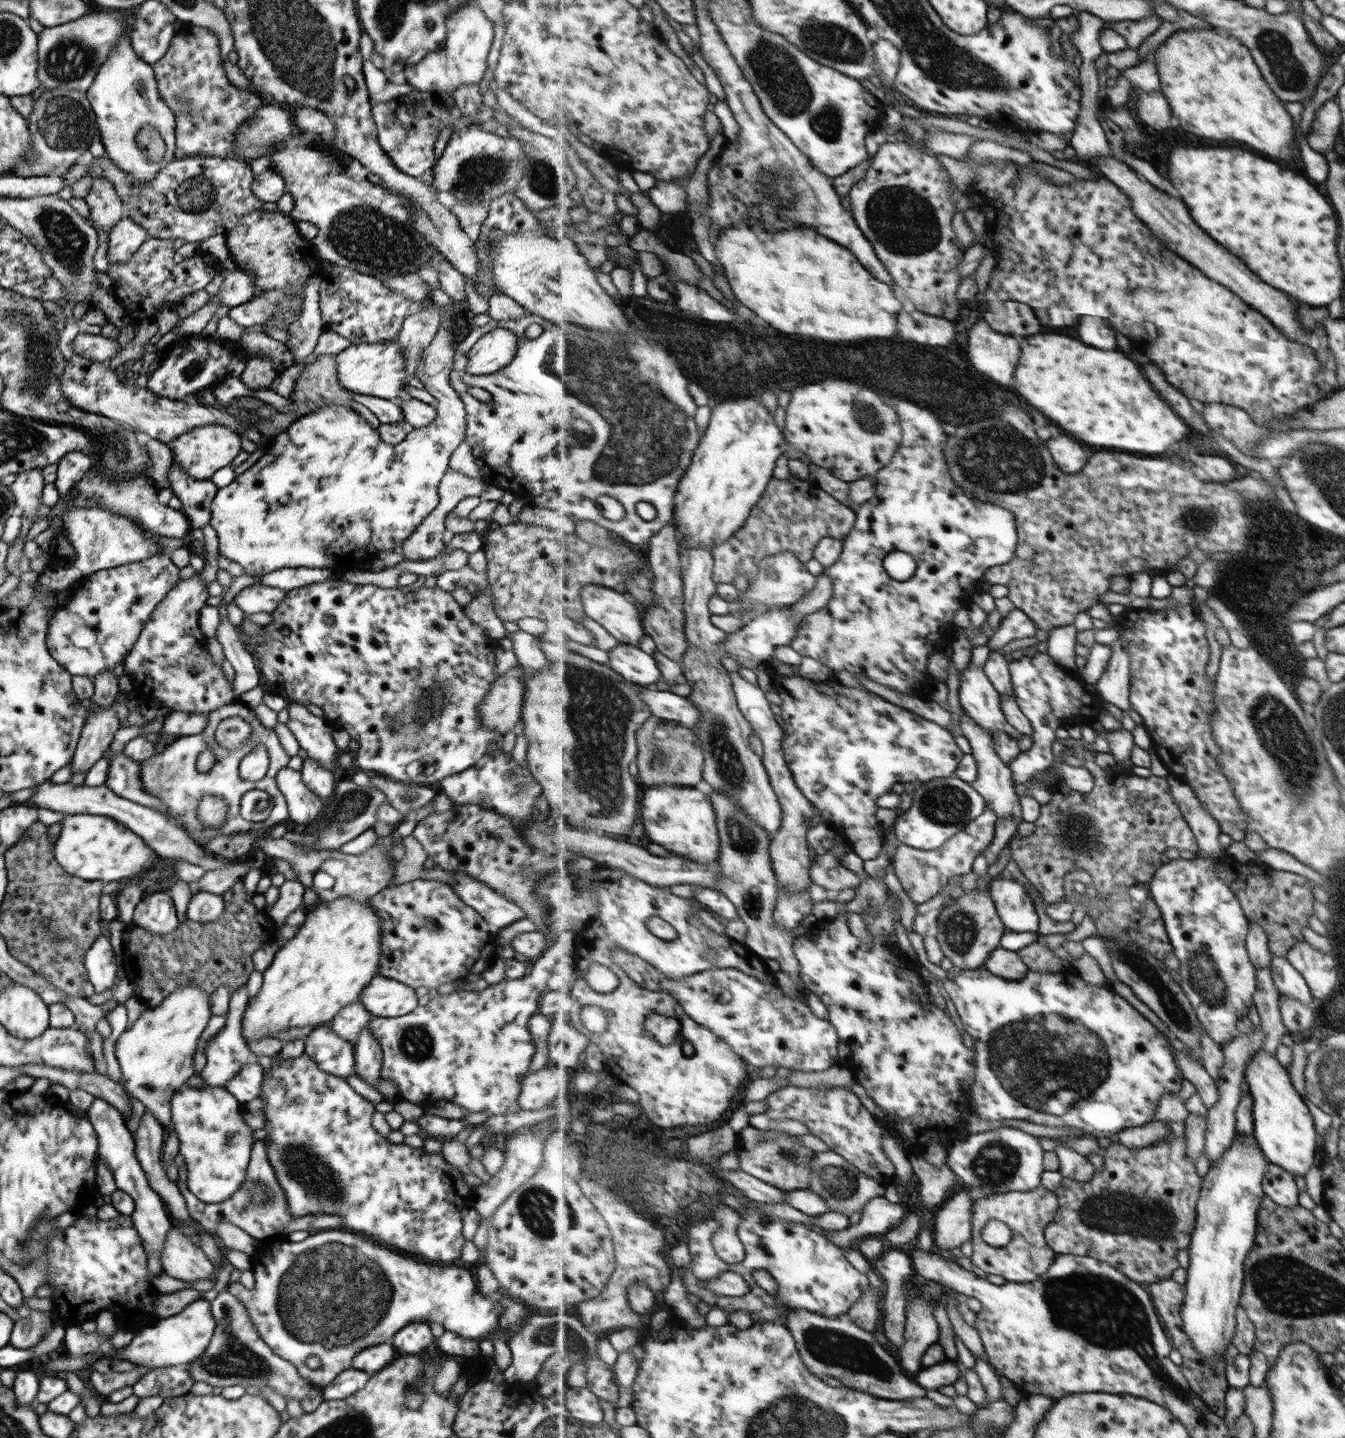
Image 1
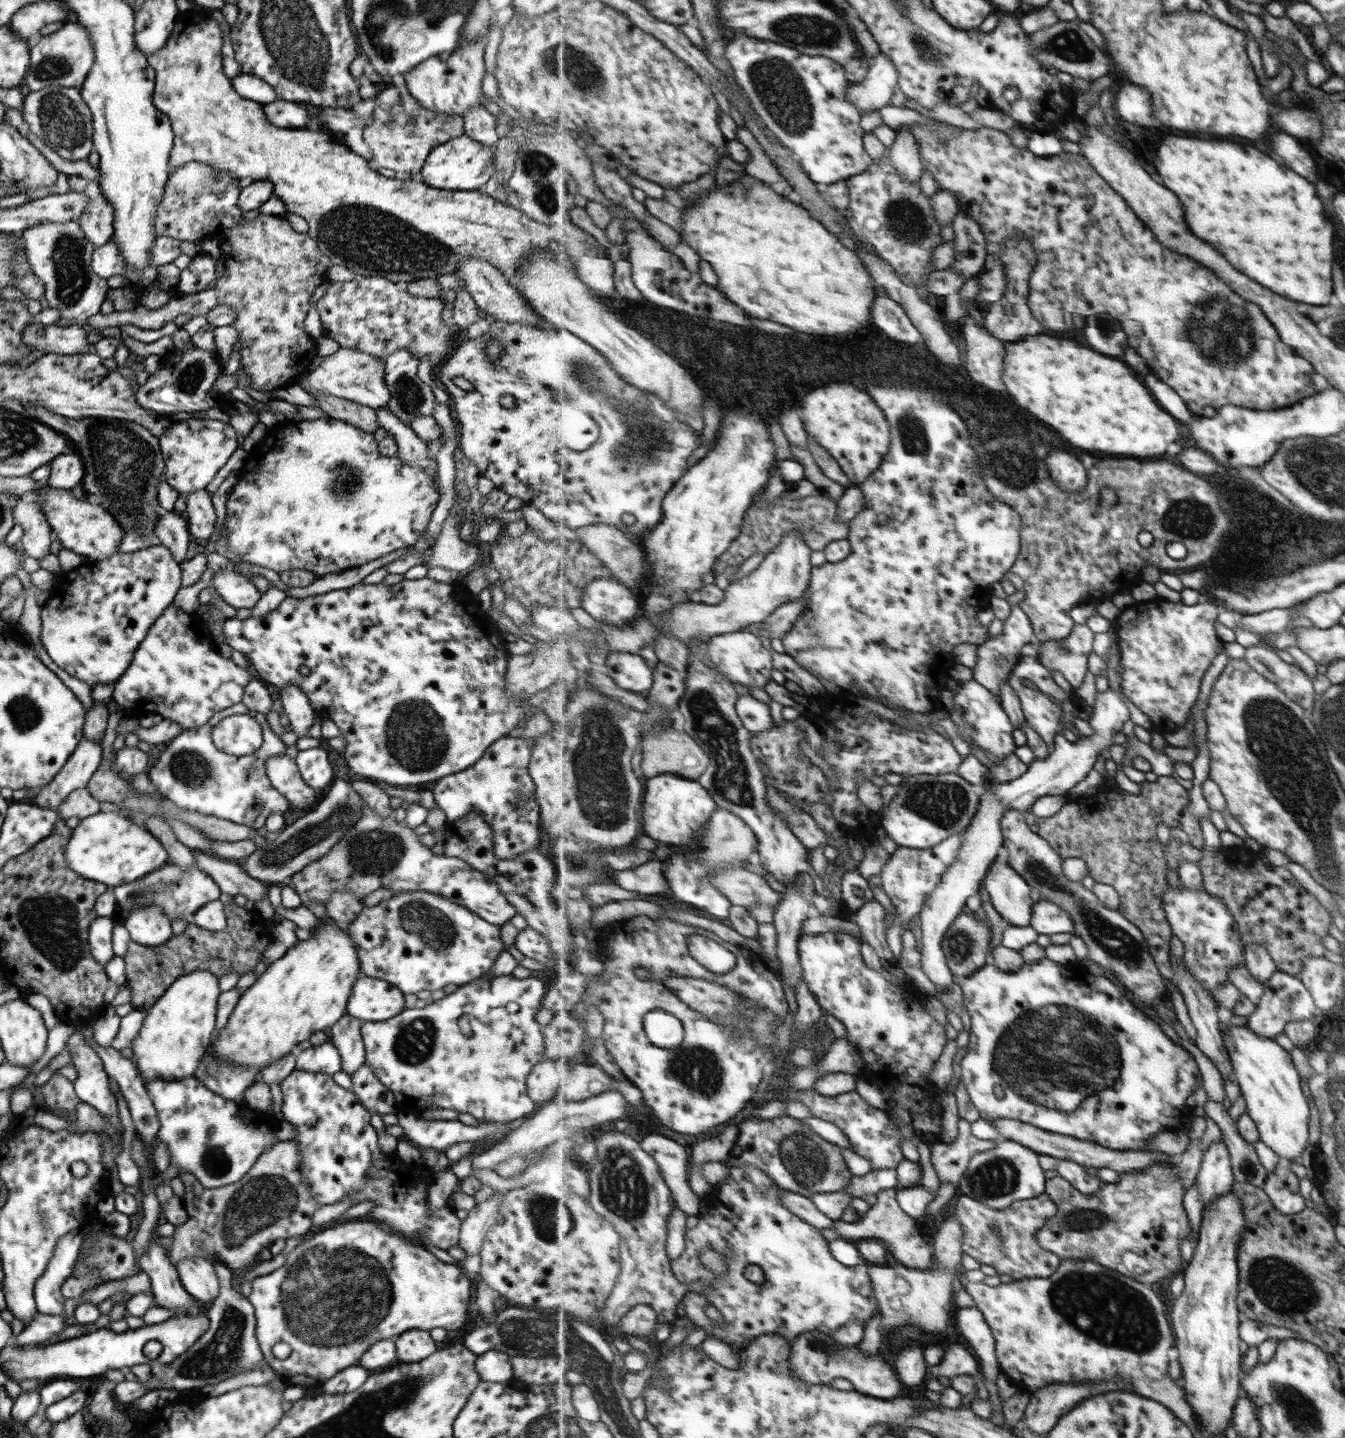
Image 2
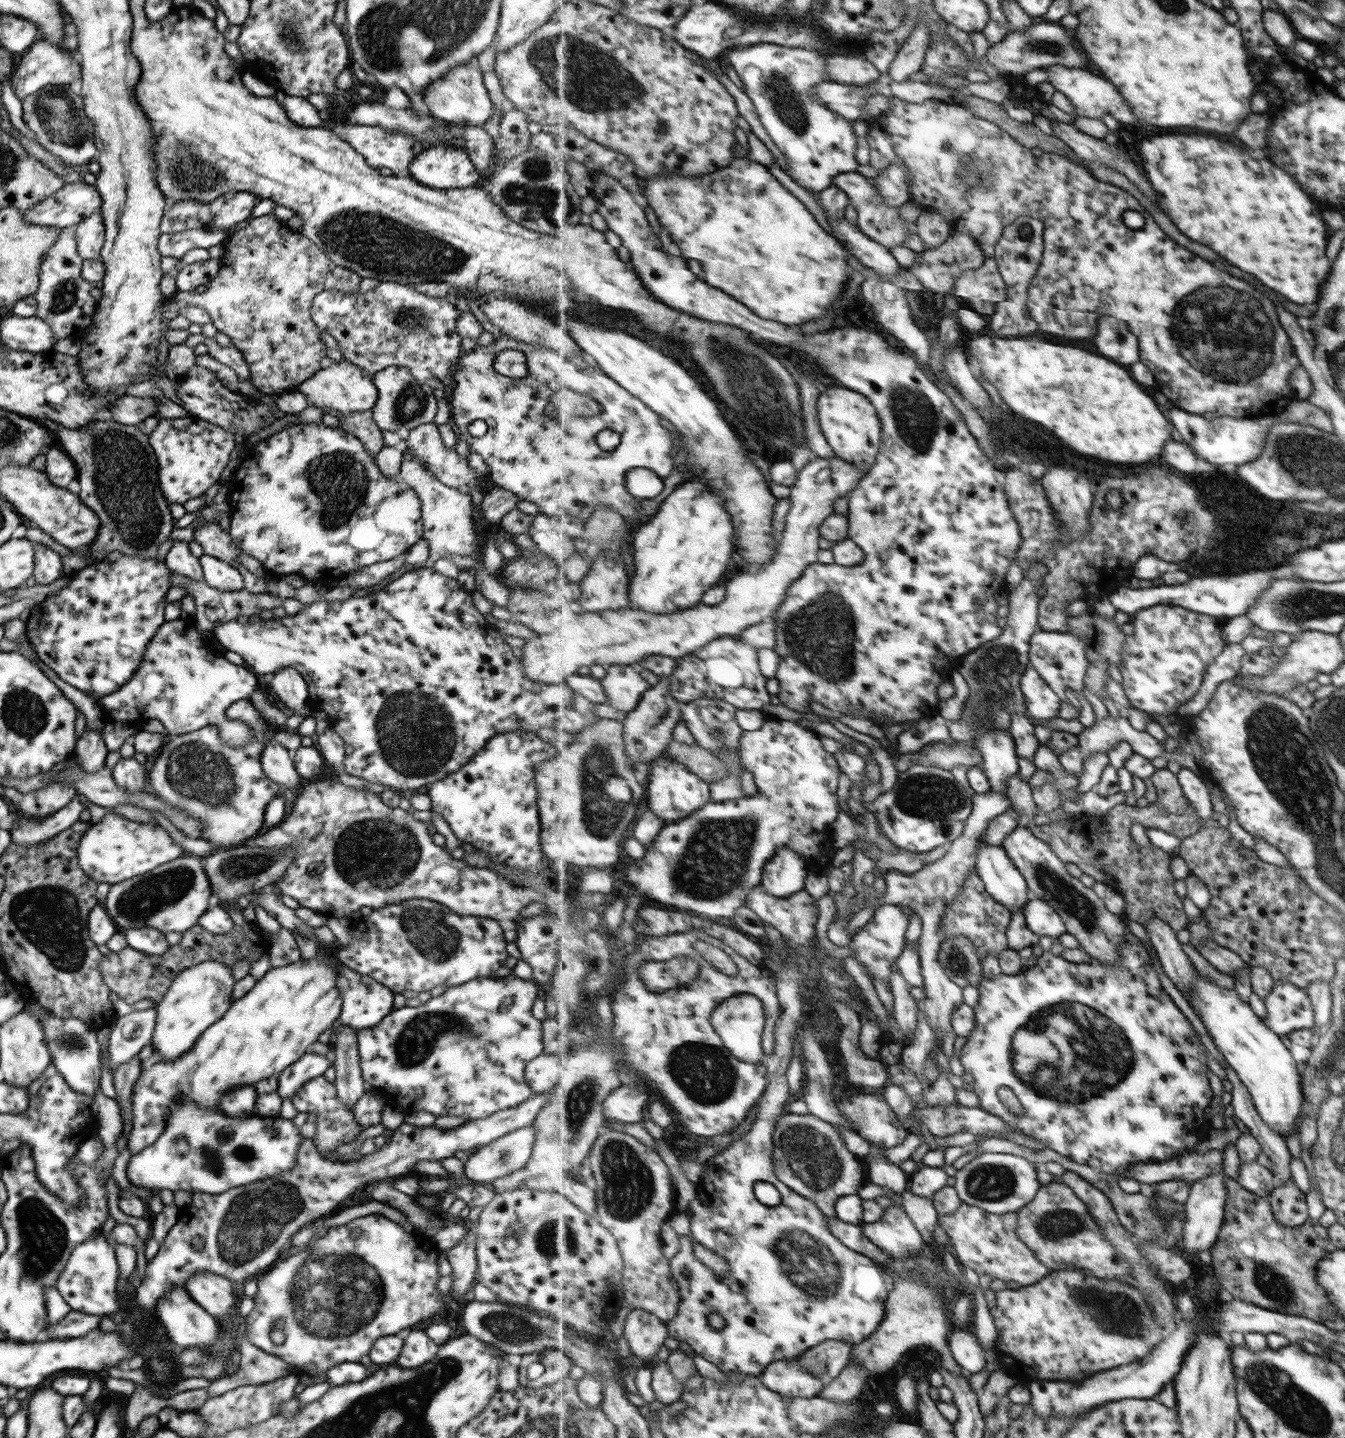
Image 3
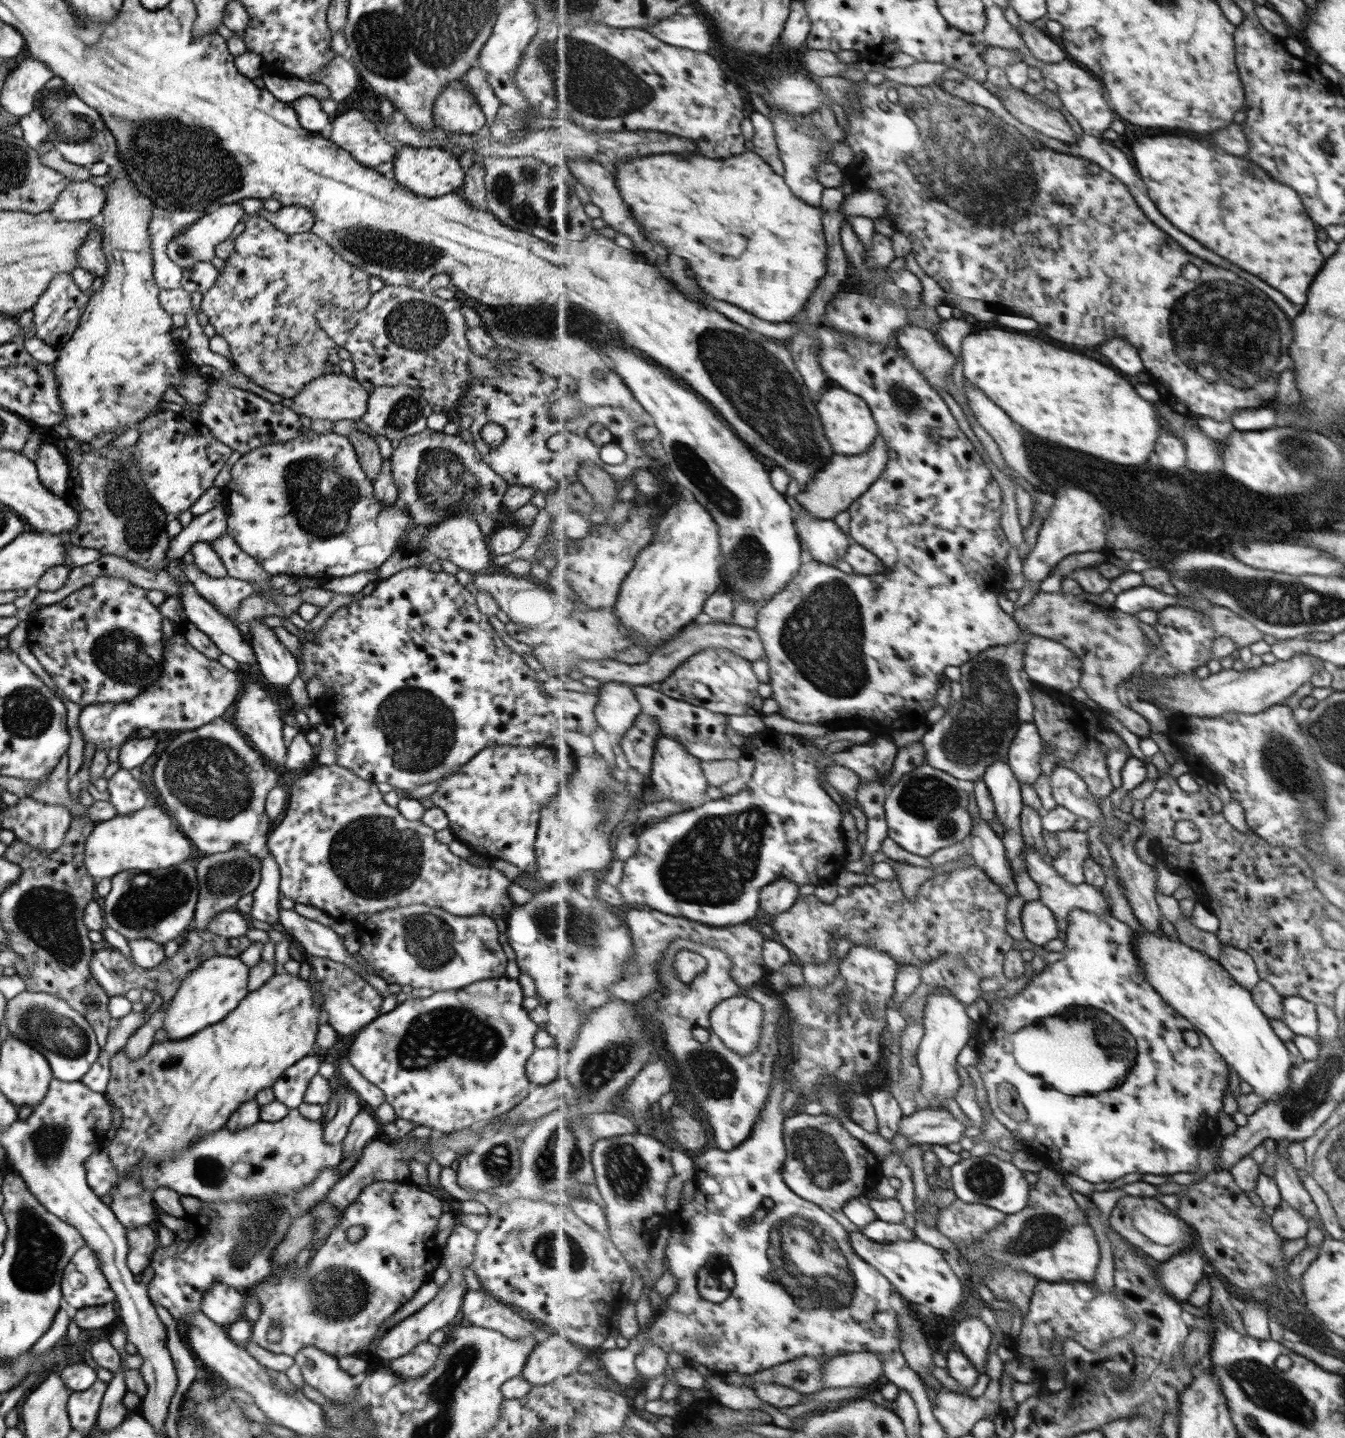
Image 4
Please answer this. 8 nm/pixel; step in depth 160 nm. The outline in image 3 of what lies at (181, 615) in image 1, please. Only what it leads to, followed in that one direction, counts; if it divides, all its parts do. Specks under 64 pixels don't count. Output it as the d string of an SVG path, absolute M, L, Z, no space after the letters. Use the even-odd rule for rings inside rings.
M175 619L168 620L164 622L155 632L155 636L149 640L149 643L145 645L145 653L143 653L143 659L141 659L141 665L137 668L137 671L133 673L131 679L127 681L127 683L123 684L121 688L117 689L115 692L111 692L111 694L105 695L99 701L99 705L101 707L103 718L105 722L123 722L123 723L131 723L137 724L142 721L147 721L149 719L158 720L163 726L165 733L169 736L172 735L180 735L185 734L186 732L193 732L195 730L199 730L199 728L203 728L203 726L212 724L217 724L220 720L224 719L225 710L236 702L237 700L246 699L251 695L256 688L257 678L255 678L255 674L253 674L250 670L248 670L244 665L243 666L234 666L231 662L227 662L223 655L219 651L214 651L209 646L203 646L201 640L196 637L195 633L191 629L191 624L186 622L184 619Z

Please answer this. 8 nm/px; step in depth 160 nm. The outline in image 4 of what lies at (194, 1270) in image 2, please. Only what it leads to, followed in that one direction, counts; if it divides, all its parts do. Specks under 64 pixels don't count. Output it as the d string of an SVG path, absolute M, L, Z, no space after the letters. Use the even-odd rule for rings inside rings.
M214 1282L201 1297L200 1310L211 1322L227 1327L244 1319L243 1298L234 1288Z

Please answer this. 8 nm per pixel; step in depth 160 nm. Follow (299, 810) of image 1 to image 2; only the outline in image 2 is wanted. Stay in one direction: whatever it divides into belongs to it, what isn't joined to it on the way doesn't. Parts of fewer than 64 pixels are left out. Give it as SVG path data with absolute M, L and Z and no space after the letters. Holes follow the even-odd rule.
M275 755L265 759L265 777L271 787L288 800L290 808L308 812L320 796L300 778L294 759L285 755Z

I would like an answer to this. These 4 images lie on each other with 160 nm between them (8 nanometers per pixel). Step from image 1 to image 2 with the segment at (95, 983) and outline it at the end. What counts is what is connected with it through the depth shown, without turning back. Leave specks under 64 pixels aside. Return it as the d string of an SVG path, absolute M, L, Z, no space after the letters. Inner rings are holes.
M97 917L88 926L88 945L90 955L104 968L105 963L114 956L112 951L112 928L116 918Z

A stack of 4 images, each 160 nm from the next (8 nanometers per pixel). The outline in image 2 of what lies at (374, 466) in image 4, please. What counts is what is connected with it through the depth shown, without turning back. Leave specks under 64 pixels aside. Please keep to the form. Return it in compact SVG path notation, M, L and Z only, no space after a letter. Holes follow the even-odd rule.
M311 394L316 402L316 406L335 420L345 421L347 424L363 430L363 432L374 435L379 426L376 421L376 414L372 408L345 400L344 398L337 398L335 396L328 396L328 394Z

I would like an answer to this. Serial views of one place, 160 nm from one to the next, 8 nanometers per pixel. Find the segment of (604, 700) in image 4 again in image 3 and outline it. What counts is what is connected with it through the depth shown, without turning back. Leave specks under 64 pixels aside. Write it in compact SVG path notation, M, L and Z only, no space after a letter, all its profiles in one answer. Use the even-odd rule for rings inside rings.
M611 665L601 670L601 680L609 699L606 705L626 714L635 710L651 688L639 673L637 665Z

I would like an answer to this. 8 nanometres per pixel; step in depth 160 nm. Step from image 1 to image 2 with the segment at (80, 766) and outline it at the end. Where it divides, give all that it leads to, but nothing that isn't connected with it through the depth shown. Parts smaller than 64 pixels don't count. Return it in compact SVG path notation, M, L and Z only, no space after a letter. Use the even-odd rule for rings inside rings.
M83 736L57 775L28 802L43 809L55 809L71 791L87 787L100 763L100 740L87 740Z

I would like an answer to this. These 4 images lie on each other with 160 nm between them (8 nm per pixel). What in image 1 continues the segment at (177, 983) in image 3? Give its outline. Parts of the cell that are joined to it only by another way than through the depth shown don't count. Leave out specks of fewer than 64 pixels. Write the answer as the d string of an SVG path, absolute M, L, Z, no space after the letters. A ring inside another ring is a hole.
M194 984L177 987L152 1008L146 1008L138 1018L125 1029L115 1041L114 1056L118 1062L121 1080L127 1092L137 1098L141 1104L151 1111L151 1116L165 1129L168 1135L171 1125L171 1110L169 1110L170 1096L185 1083L189 1076L196 1074L193 1068L193 1057L200 1042L199 1036L207 1026L209 1017L209 994Z

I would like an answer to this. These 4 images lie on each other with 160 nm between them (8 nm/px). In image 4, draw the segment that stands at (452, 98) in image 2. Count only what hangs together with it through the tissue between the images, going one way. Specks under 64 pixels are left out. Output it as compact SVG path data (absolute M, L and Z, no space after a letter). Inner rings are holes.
M451 80L432 106L432 126L447 132L474 134L487 120L464 82Z

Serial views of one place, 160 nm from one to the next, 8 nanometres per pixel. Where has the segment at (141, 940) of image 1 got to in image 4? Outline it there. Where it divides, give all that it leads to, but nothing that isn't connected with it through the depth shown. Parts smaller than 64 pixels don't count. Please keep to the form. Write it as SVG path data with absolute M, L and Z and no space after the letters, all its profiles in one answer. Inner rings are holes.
M190 931L184 938L184 942L178 945L178 949L169 959L163 959L155 968L141 968L135 963L129 963L127 957L121 955L118 950L113 948L103 948L94 951L88 962L88 969L91 976L97 981L97 984L103 989L103 992L111 998L124 995L131 988L139 990L147 989L159 992L163 1004L169 1003L171 997L180 987L182 978L185 978L196 966L199 966L204 960L214 956L232 956L237 957L250 945L245 935L235 939L223 939L222 936L213 935L212 932Z

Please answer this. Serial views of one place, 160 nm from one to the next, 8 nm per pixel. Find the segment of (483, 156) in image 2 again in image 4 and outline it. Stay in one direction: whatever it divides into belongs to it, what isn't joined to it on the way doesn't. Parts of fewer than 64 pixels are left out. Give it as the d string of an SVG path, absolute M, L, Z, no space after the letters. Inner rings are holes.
M402 145L395 152L393 160L393 179L401 187L423 197L443 196L461 189L465 175L457 158L438 147L413 148Z

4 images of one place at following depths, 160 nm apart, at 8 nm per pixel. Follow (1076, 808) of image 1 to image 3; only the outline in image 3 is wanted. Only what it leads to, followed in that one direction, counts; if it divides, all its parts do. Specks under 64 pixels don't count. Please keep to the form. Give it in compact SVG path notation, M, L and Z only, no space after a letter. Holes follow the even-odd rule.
M1158 802L1145 807L1127 806L1123 803L1114 806L1108 814L1102 816L1074 816L1070 822L1053 822L1032 828L1037 838L1044 840L1068 863L1077 864L1085 874L1098 882L1115 888L1125 899L1125 914L1129 920L1146 926L1146 922L1159 918L1167 921L1175 930L1189 927L1189 916L1183 910L1183 899L1175 892L1175 878L1171 870L1173 856L1161 848L1141 846L1131 836L1131 826L1135 822L1145 828L1160 828L1180 840L1196 837L1201 832L1199 815L1193 809L1188 814L1167 812ZM1106 826L1110 832L1106 832Z

